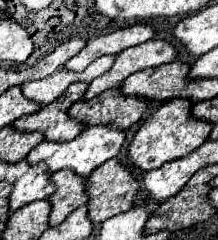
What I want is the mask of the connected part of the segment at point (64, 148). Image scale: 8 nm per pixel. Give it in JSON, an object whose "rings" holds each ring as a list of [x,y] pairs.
{"rings":[[[92,126],[82,130],[82,134],[78,134],[78,138],[70,140],[70,142],[40,142],[36,148],[30,150],[30,154],[26,156],[26,160],[36,166],[36,164],[44,164],[48,168],[48,172],[56,172],[62,168],[74,170],[78,176],[90,176],[90,172],[94,168],[98,168],[100,164],[104,164],[106,160],[114,158],[122,144],[124,144],[124,132],[110,128],[110,126]]]}

